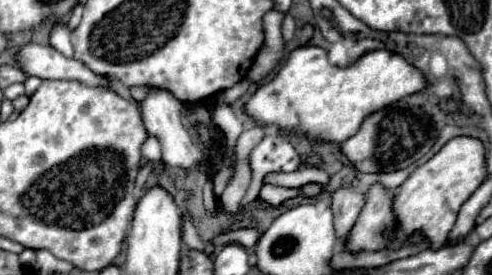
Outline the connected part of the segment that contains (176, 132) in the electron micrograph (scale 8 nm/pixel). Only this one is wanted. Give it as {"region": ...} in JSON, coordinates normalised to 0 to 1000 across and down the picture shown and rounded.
{"region":[[[303,316],[299,353],[287,367],[291,447],[295,447],[299,476],[327,513],[331,585],[343,607],[384,615],[384,607],[400,600],[417,571],[417,556],[413,556],[413,542],[404,527],[392,520],[392,505],[384,498],[380,469],[372,462],[372,447],[368,447],[368,396],[372,396],[372,375],[360,367],[360,353],[352,353],[352,338],[343,338],[339,324],[327,324],[327,316]]]}

